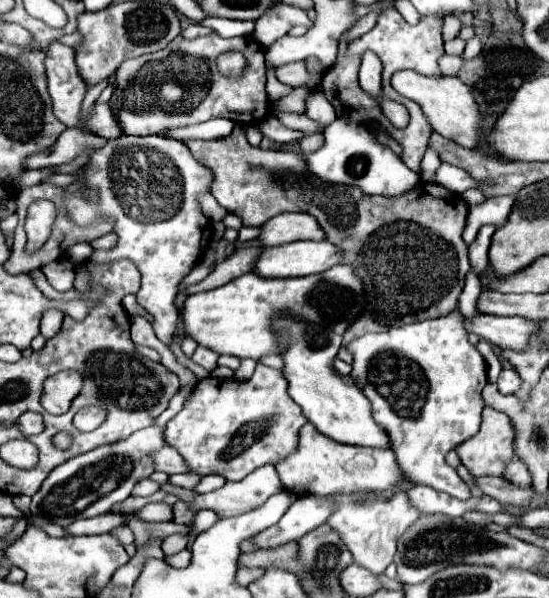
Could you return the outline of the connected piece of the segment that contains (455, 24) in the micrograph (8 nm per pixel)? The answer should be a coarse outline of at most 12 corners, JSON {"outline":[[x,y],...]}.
{"outline":[[457,16],[443,20],[443,40],[457,38],[461,20]]}

